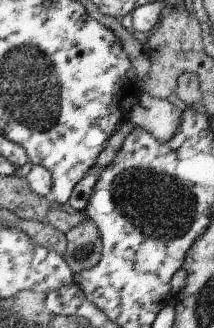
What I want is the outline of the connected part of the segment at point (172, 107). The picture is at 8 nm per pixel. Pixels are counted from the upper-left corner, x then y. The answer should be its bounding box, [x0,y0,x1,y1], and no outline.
[127,93,182,142]

